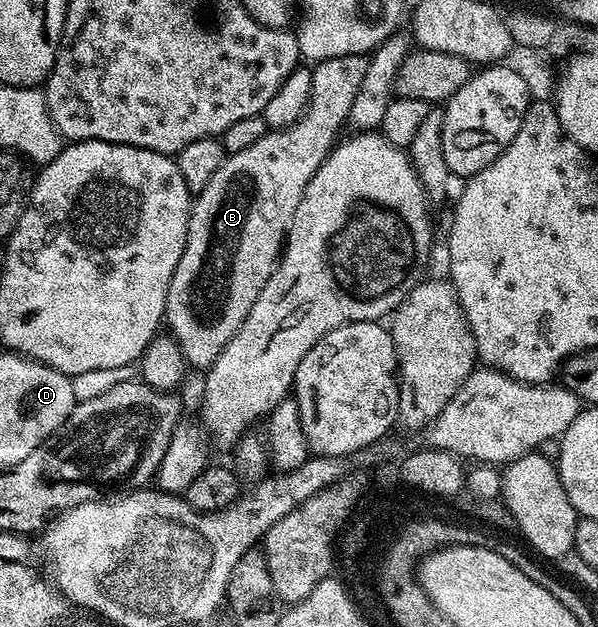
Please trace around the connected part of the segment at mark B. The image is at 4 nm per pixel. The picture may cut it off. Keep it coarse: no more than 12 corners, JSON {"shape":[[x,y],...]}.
{"shape":[[361,53],[311,69],[289,127],[194,198],[166,328],[192,370],[237,335],[309,179],[340,140]]}

